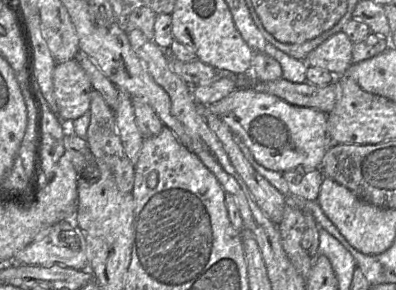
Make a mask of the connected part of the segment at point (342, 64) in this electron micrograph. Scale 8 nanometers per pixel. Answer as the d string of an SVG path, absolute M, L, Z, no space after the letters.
M340 31L312 50L305 62L339 76L352 66L352 50L353 42Z

